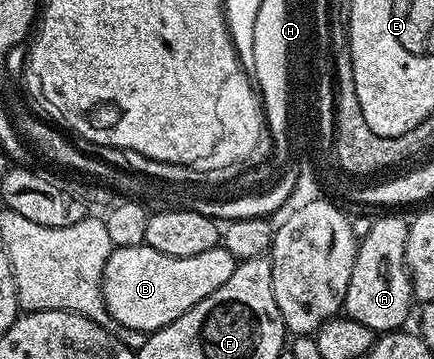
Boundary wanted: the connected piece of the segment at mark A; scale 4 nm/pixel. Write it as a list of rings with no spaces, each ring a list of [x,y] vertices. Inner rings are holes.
[[[381,217],[373,221],[371,231],[360,238],[355,255],[355,267],[351,267],[351,283],[347,283],[347,295],[343,306],[344,316],[371,327],[374,333],[392,333],[400,330],[409,317],[409,308],[415,305],[413,295],[413,278],[405,262],[405,248],[409,234],[409,221],[401,217]]]

